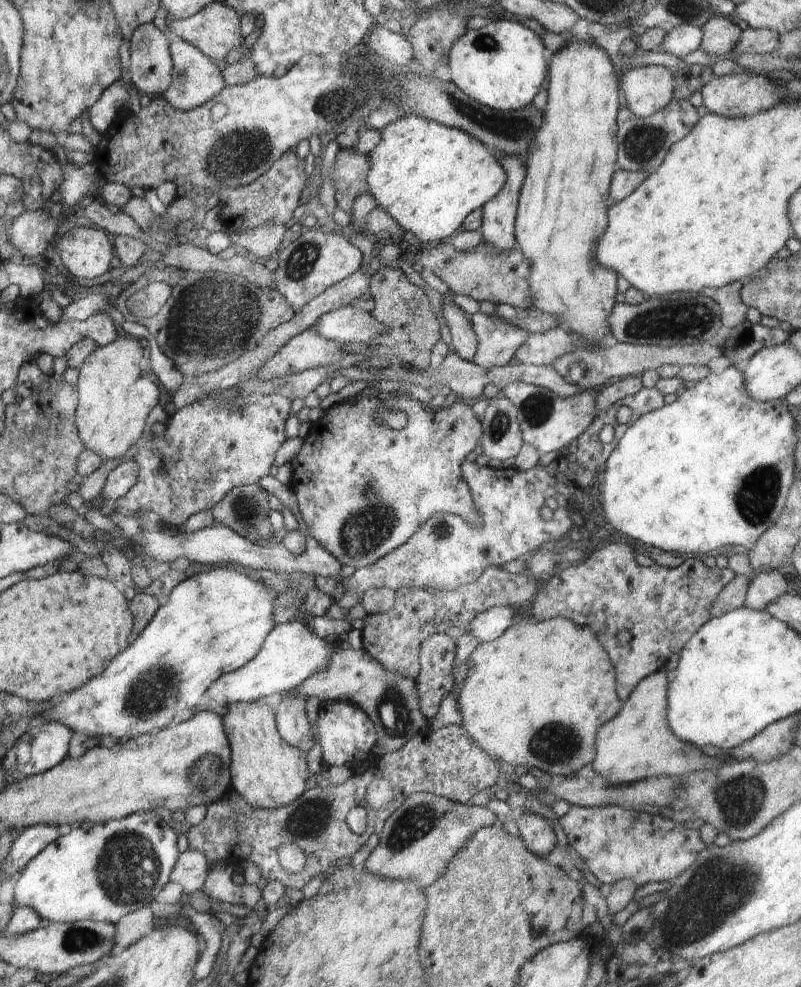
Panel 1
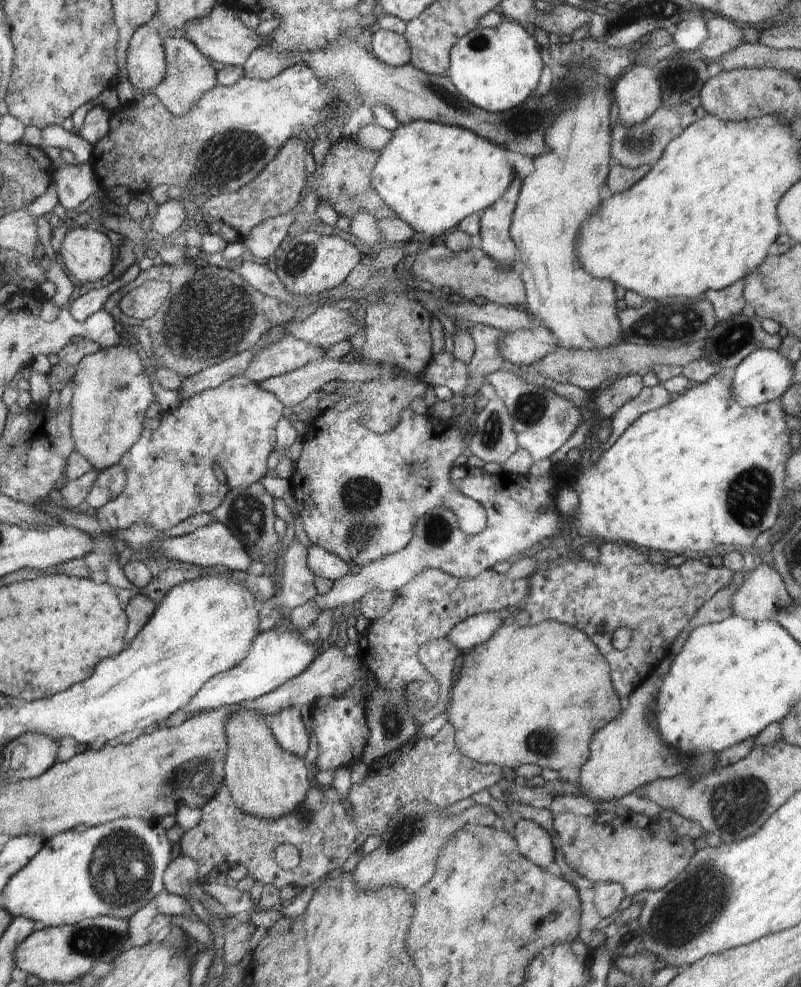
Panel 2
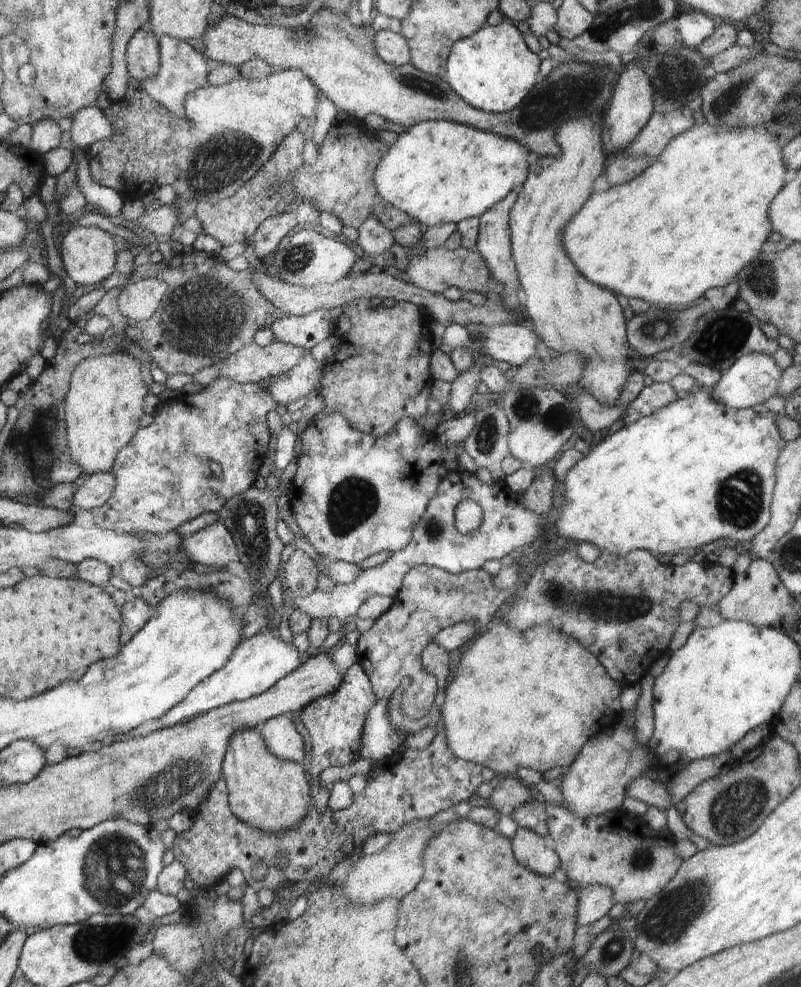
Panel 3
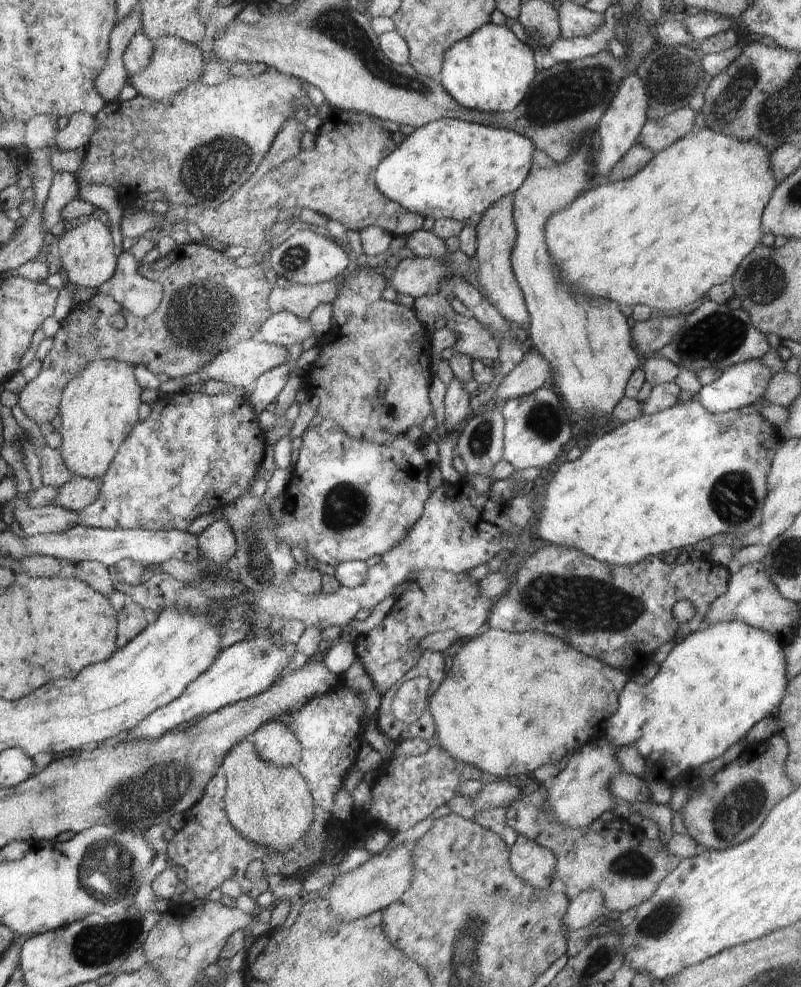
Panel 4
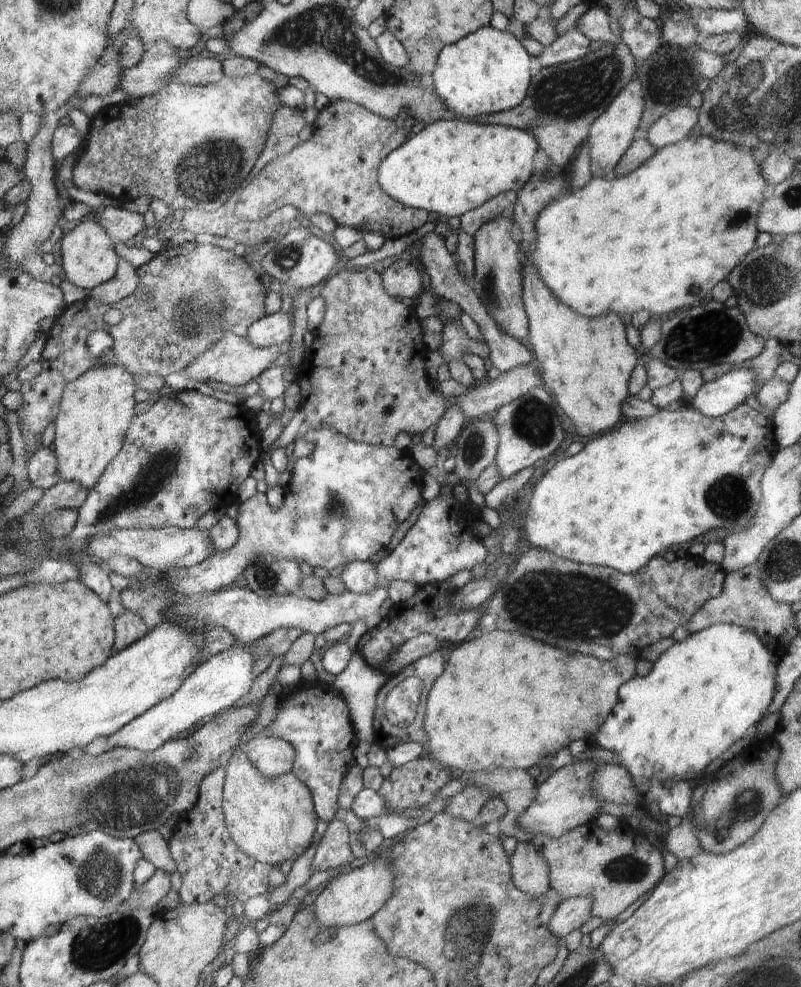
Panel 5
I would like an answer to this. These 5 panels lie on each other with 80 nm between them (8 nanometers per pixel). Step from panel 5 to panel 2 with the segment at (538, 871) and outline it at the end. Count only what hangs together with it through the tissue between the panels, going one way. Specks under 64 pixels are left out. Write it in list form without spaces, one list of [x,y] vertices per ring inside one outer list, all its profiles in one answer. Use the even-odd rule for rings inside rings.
[[[521,818],[512,829],[512,834],[519,853],[534,864],[546,868],[555,859],[552,837],[539,824]]]

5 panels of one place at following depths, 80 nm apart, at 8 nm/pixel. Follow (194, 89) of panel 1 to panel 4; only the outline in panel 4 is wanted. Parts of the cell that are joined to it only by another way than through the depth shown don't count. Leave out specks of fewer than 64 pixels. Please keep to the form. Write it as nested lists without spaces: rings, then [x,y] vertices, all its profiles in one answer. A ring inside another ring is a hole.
[[[166,35],[154,40],[154,52],[151,64],[138,75],[132,75],[129,78],[138,94],[148,97],[154,101],[175,102],[174,98],[183,91],[188,84],[195,83],[203,76],[205,68],[202,59],[202,51],[195,44],[190,44],[187,40]]]

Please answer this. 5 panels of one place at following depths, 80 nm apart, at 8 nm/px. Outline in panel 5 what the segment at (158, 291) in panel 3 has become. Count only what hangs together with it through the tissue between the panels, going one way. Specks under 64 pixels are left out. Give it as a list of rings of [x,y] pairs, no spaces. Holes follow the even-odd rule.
[[[120,257],[119,272],[115,275],[115,278],[94,287],[89,297],[112,305],[133,295],[140,281],[137,269]]]

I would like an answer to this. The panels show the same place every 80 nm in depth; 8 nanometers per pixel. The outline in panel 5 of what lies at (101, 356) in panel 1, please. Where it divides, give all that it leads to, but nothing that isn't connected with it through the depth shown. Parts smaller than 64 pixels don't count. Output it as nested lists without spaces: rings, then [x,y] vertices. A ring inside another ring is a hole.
[[[109,364],[108,366],[94,367],[80,378],[68,383],[63,391],[60,403],[59,419],[56,420],[56,433],[54,446],[57,456],[59,475],[61,480],[79,482],[89,490],[99,482],[103,472],[110,466],[112,459],[123,448],[123,442],[130,430],[134,418],[134,386],[133,374],[128,374],[122,365]]]

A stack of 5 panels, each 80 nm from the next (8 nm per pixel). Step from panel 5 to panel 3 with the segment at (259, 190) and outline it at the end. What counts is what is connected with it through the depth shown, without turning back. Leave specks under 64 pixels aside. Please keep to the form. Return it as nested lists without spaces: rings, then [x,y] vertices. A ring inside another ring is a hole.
[[[351,117],[328,132],[316,162],[313,165],[302,163],[300,168],[285,183],[290,183],[295,192],[295,206],[304,199],[310,199],[320,211],[334,213],[344,226],[358,228],[368,217],[379,220],[390,232],[414,222],[402,209],[385,201],[375,185],[375,172],[385,158],[390,146],[384,144]]]

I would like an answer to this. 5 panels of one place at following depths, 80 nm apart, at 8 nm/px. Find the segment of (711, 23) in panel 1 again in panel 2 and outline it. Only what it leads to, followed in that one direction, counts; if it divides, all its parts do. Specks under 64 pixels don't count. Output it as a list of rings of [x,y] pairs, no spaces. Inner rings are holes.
[[[718,13],[709,14],[704,22],[707,35],[699,49],[708,63],[720,60],[745,42],[746,33],[743,33],[741,26]]]

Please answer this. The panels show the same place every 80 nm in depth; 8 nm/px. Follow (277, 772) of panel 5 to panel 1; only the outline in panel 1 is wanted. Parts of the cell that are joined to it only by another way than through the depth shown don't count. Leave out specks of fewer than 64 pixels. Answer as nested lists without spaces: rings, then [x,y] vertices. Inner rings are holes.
[[[285,693],[276,706],[275,721],[280,736],[293,747],[308,752],[314,746],[314,734],[308,721],[306,700],[296,693]]]

